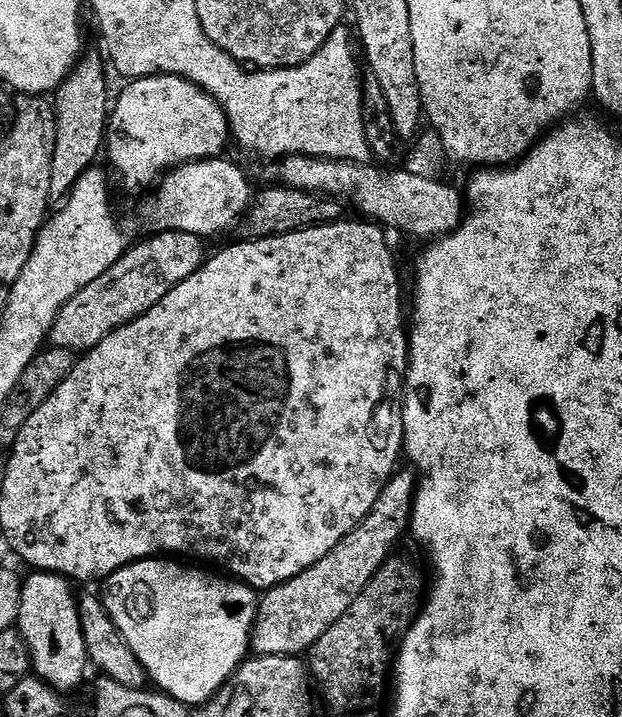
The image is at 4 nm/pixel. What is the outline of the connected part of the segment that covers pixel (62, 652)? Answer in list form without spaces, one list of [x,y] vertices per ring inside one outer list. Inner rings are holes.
[[[39,570],[31,573],[33,576],[23,577],[24,590],[22,592],[22,610],[18,614],[18,627],[20,633],[26,638],[32,654],[32,671],[44,680],[57,692],[71,693],[71,688],[76,688],[84,680],[84,675],[90,672],[90,661],[86,650],[86,638],[80,621],[80,605],[78,592],[75,592],[73,581],[66,576],[59,576],[57,572],[42,572]]]

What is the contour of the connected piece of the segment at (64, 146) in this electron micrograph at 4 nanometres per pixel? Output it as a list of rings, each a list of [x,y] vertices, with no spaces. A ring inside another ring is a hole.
[[[89,51],[81,55],[80,61],[64,83],[54,93],[56,109],[56,149],[54,162],[50,162],[50,194],[52,200],[68,199],[72,188],[106,148],[108,121],[110,119],[110,96],[108,100],[108,76],[104,73],[106,60],[103,55]],[[89,55],[89,56],[88,56]],[[56,99],[56,100],[55,100]]]

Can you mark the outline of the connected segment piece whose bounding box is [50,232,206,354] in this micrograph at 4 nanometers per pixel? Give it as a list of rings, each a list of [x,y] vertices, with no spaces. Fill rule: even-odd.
[[[157,232],[141,244],[133,243],[128,253],[102,278],[94,278],[90,286],[78,290],[58,314],[52,327],[51,343],[77,354],[88,352],[111,332],[129,324],[134,318],[146,314],[150,306],[158,306],[174,286],[186,282],[203,266],[206,259],[205,241],[185,232]]]

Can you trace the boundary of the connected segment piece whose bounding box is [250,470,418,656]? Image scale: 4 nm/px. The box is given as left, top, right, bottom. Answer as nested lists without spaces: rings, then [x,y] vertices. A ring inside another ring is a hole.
[[[400,470],[393,475],[382,494],[378,494],[378,502],[374,502],[370,514],[366,514],[366,518],[362,518],[362,522],[354,526],[354,530],[350,530],[350,534],[346,534],[342,542],[338,542],[338,546],[334,546],[334,550],[330,550],[330,554],[322,558],[322,562],[314,562],[314,566],[310,566],[310,570],[302,570],[298,578],[290,578],[278,586],[269,588],[259,597],[250,645],[255,655],[300,656],[307,653],[314,646],[314,642],[318,642],[318,638],[322,638],[322,634],[326,634],[326,630],[330,630],[330,626],[334,626],[334,622],[338,622],[338,618],[342,618],[342,614],[346,614],[346,610],[354,606],[362,590],[366,590],[370,578],[378,574],[378,570],[395,553],[392,551],[395,550],[396,543],[409,531],[418,476],[415,471],[407,471]]]

